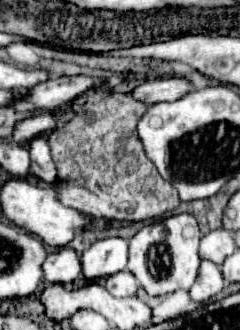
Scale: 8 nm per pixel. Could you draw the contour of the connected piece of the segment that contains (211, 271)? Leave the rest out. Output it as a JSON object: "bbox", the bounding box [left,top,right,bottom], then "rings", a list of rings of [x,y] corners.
{"bbox":[190,260,224,304],"rings":[[[202,260],[198,278],[190,288],[190,298],[198,304],[206,304],[212,296],[222,292],[222,288],[224,288],[224,280],[222,280],[220,266],[216,266],[210,260]]]}

